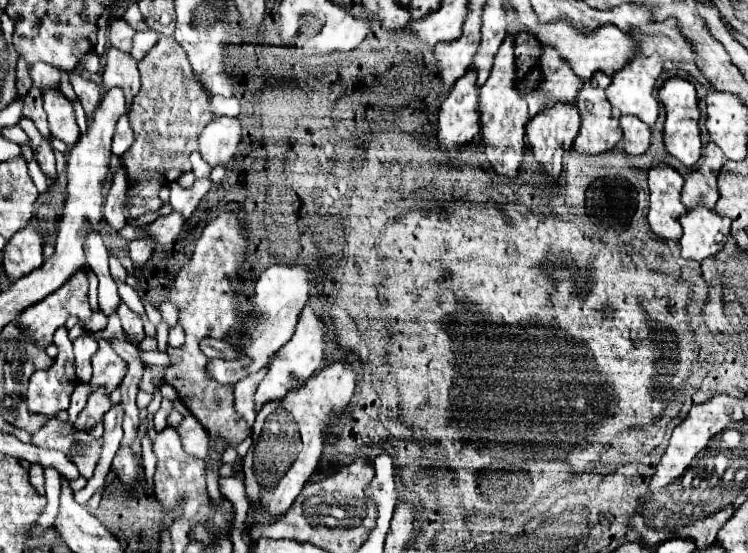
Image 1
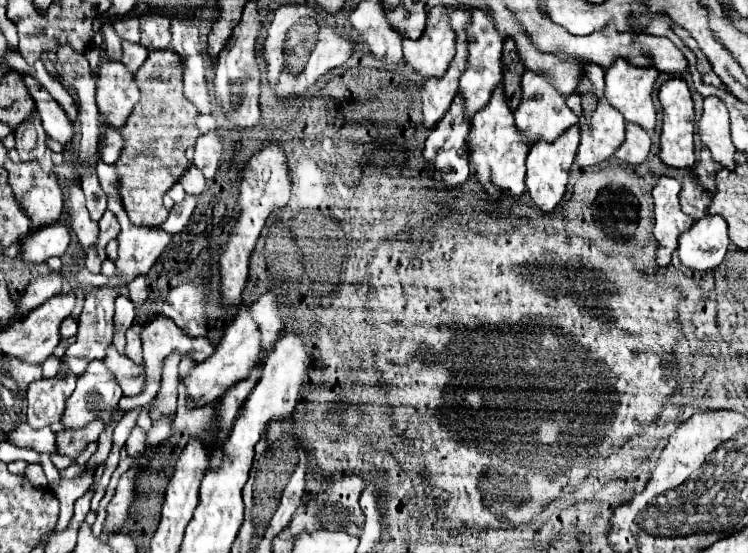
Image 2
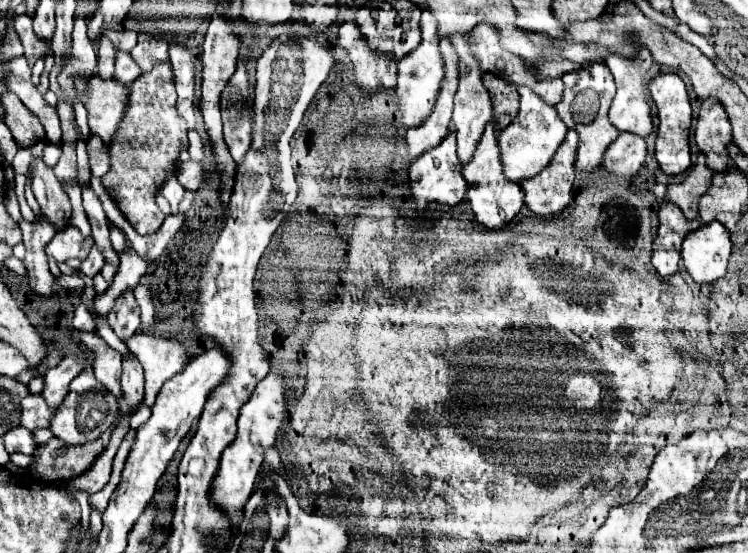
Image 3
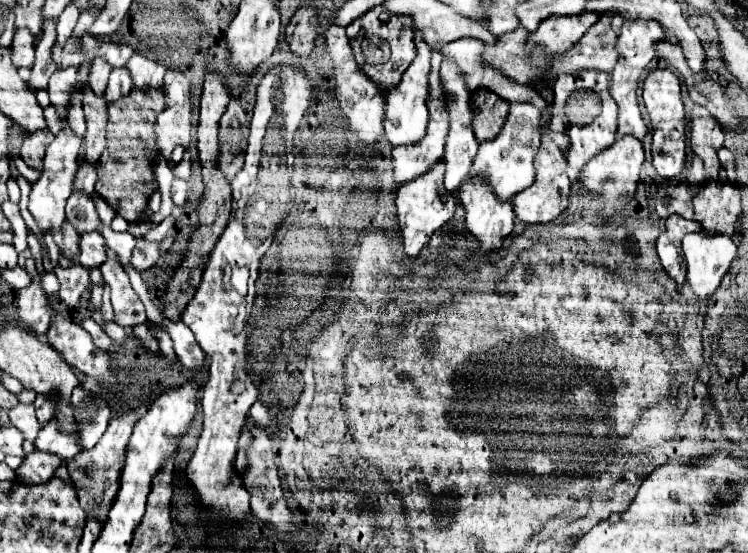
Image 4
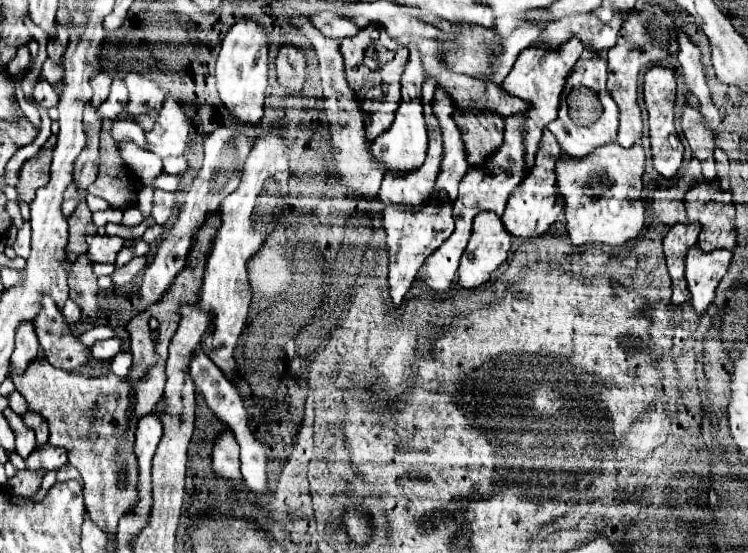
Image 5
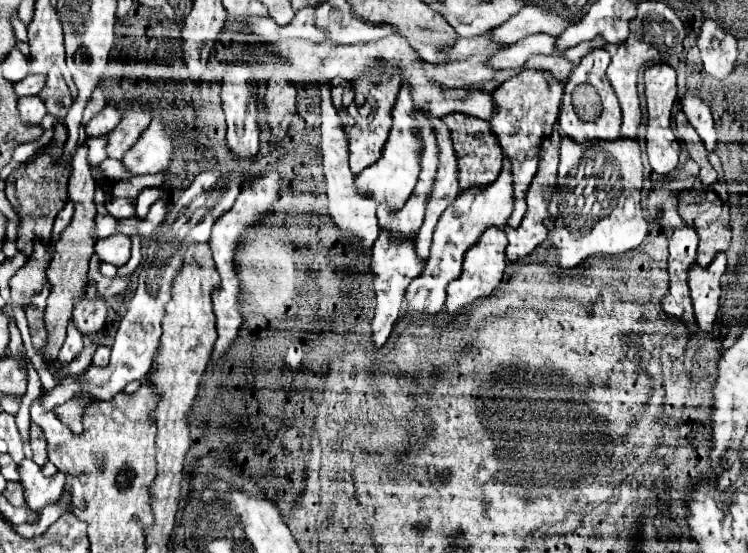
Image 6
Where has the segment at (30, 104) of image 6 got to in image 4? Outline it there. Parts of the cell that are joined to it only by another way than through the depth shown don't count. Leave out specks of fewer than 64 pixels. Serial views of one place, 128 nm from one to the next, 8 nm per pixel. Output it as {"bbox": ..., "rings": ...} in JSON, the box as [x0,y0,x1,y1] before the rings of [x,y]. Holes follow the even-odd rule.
{"bbox":[28,18,56,90],"rings":[[[44,18],[42,34],[36,42],[36,62],[32,68],[32,76],[28,80],[32,90],[48,88],[48,80],[50,80],[52,72],[56,70],[56,62],[52,58],[54,44],[56,44],[56,20]]]}

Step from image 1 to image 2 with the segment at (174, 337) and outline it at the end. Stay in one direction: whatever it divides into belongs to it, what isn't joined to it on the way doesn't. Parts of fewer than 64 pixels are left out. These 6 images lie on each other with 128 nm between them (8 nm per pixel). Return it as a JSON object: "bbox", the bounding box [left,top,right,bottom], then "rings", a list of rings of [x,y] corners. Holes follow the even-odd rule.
{"bbox":[150,352,180,422],"rings":[[[179,352],[171,353],[166,360],[164,360],[164,370],[162,370],[162,386],[158,392],[158,404],[152,410],[150,418],[152,422],[158,422],[160,418],[170,418],[174,420],[176,414],[176,378],[178,378],[178,364],[180,364]]]}

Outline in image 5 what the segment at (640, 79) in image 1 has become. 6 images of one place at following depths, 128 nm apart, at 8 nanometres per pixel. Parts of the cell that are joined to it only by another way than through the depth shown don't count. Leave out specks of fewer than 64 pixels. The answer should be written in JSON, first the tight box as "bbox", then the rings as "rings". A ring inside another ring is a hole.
{"bbox":[608,4,678,146],"rings":[[[642,4],[638,12],[628,14],[624,20],[618,42],[614,48],[608,50],[608,92],[612,94],[614,102],[620,108],[620,128],[618,128],[618,144],[620,146],[632,146],[642,138],[642,118],[640,118],[640,106],[638,106],[638,74],[640,70],[652,62],[662,60],[666,54],[674,54],[678,50],[676,32],[674,32],[674,20],[672,16],[652,4]]]}

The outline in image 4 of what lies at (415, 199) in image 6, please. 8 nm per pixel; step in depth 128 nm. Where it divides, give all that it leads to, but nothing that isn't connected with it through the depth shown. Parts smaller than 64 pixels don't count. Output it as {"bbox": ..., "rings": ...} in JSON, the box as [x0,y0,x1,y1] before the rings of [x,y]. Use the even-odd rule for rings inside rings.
{"bbox":[392,52,448,186],"rings":[[[432,52],[432,70],[430,70],[430,100],[428,100],[428,110],[430,110],[430,122],[428,122],[428,132],[420,144],[408,144],[408,146],[396,146],[392,150],[392,164],[394,164],[394,184],[400,186],[404,182],[414,180],[416,176],[424,174],[430,170],[430,166],[442,158],[444,154],[444,140],[448,134],[448,108],[446,108],[446,96],[440,84],[440,62],[442,56],[440,52]]]}

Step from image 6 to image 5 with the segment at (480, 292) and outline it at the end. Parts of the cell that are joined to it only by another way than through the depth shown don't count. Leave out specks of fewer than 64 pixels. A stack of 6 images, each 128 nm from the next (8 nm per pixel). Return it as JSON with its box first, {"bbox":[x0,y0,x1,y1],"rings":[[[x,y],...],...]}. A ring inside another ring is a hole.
{"bbox":[458,212,512,288],"rings":[[[478,212],[474,226],[472,226],[472,236],[470,236],[464,256],[460,260],[458,284],[464,288],[476,288],[476,286],[484,284],[486,280],[490,280],[490,274],[506,260],[510,242],[512,242],[512,236],[508,236],[508,230],[504,228],[500,216],[496,216],[494,212]]]}

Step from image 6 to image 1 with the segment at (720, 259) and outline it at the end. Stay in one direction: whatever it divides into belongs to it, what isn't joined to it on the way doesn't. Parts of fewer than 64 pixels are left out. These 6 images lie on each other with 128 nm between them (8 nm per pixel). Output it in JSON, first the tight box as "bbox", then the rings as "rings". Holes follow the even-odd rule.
{"bbox":[680,208,732,262],"rings":[[[692,208],[680,218],[680,224],[684,228],[680,238],[682,258],[700,262],[722,250],[726,238],[730,236],[732,220],[716,216],[710,208]]]}

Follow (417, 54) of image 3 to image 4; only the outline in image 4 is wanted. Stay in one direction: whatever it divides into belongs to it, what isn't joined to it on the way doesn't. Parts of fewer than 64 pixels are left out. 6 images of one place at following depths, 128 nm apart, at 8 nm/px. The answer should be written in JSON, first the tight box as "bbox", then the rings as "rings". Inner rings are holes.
{"bbox":[384,46,430,146],"rings":[[[418,46],[418,56],[412,60],[408,70],[404,72],[400,84],[388,92],[388,106],[384,118],[384,132],[392,146],[418,142],[426,134],[428,124],[428,76],[430,76],[430,46]]]}

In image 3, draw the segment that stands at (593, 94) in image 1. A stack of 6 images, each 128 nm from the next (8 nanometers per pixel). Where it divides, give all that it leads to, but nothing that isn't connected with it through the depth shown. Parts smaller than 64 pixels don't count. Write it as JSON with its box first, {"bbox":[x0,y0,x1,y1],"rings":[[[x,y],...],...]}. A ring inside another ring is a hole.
{"bbox":[570,84,620,172],"rings":[[[608,84],[608,90],[600,94],[600,110],[590,124],[570,124],[572,128],[576,128],[580,136],[578,154],[576,154],[576,170],[582,170],[582,172],[596,170],[602,164],[602,156],[606,148],[620,134],[616,132],[616,126],[608,120],[612,94],[614,94],[614,88],[612,84]]]}

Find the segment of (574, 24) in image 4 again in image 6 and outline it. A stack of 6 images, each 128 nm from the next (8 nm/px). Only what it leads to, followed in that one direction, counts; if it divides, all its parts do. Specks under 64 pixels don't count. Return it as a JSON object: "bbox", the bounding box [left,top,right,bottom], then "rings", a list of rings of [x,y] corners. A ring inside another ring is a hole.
{"bbox":[490,68,564,226],"rings":[[[524,68],[514,78],[506,80],[500,88],[496,88],[494,102],[498,106],[496,114],[490,118],[490,128],[498,136],[504,154],[512,160],[514,172],[514,212],[508,218],[510,226],[518,226],[524,212],[526,212],[526,190],[536,174],[538,168],[538,148],[546,136],[550,136],[552,126],[560,112],[564,82],[556,80],[548,70],[534,70]]]}

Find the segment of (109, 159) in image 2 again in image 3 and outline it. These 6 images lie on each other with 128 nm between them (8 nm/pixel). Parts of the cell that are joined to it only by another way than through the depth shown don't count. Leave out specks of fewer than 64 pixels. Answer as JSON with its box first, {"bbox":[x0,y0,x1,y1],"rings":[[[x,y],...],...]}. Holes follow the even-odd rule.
{"bbox":[88,136,108,176],"rings":[[[90,136],[88,140],[88,156],[90,156],[90,170],[92,176],[104,176],[108,172],[108,144],[98,136]]]}

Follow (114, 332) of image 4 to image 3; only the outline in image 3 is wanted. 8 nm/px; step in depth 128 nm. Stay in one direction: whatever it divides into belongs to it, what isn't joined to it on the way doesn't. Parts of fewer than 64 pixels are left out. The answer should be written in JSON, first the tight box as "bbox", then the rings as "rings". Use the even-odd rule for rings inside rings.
{"bbox":[125,332,190,406],"rings":[[[136,332],[125,343],[129,350],[140,358],[144,366],[146,388],[144,388],[144,398],[140,404],[152,406],[162,384],[170,380],[176,372],[184,370],[184,366],[188,366],[190,362],[188,348],[182,340],[174,336],[155,335],[153,332]],[[174,350],[178,352],[178,356],[160,356],[164,352],[174,352]],[[184,352],[186,356],[182,356]]]}

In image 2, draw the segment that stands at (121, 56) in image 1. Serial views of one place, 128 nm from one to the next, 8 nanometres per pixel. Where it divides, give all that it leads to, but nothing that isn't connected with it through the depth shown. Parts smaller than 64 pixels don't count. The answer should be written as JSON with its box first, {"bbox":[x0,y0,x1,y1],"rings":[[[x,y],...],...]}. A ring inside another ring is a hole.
{"bbox":[96,60,140,128],"rings":[[[106,60],[98,68],[96,104],[108,114],[108,122],[116,128],[124,126],[124,120],[132,114],[140,92],[136,88],[136,78],[118,60]]]}

